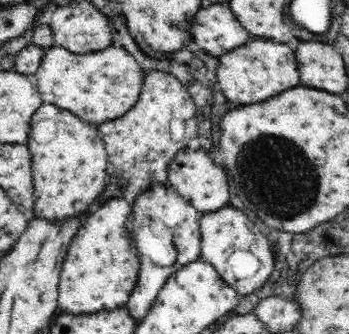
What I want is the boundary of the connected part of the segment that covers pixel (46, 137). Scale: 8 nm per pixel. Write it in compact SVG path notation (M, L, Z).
M43 103L37 108L31 117L31 131L27 137L27 147L33 163L33 185L34 185L34 215L47 217L49 219L71 217L73 213L79 213L89 206L89 203L101 193L106 178L110 175L111 163L108 153L97 127L91 123L85 123L75 113Z

